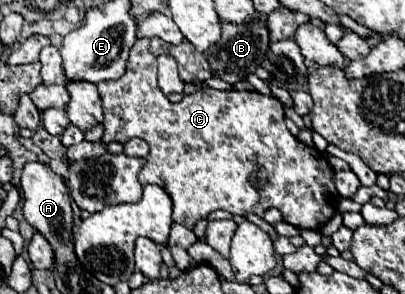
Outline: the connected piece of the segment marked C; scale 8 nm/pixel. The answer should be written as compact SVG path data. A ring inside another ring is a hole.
M147 37L135 41L127 59L125 75L117 81L103 81L97 89L105 111L105 133L101 141L125 143L133 137L147 141L149 155L139 181L155 183L169 193L173 201L171 219L175 223L193 229L199 219L205 219L215 209L225 209L233 215L253 213L263 217L267 209L277 207L283 213L283 221L299 229L321 229L337 213L339 193L333 183L333 167L317 149L303 145L287 131L279 99L257 91L217 91L201 87L199 91L187 95L181 103L171 103L157 87L157 61L155 55L149 53Z

